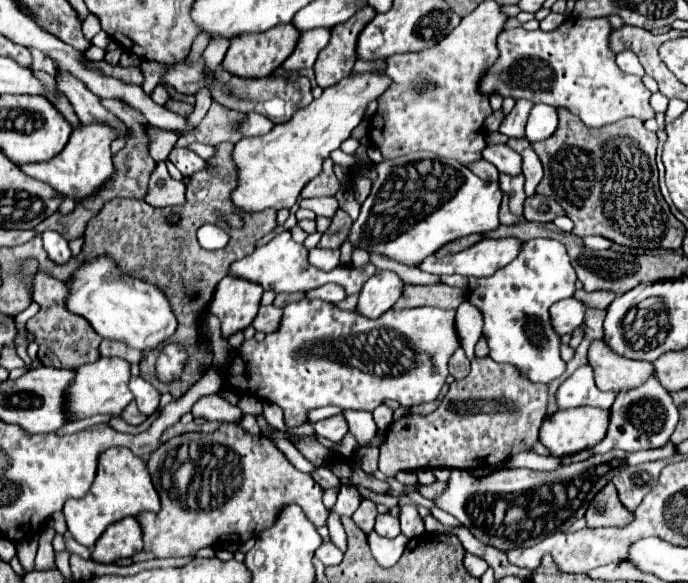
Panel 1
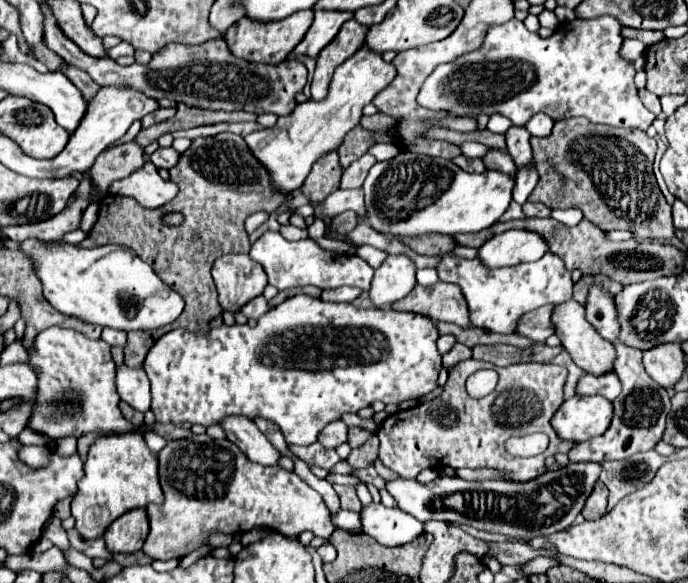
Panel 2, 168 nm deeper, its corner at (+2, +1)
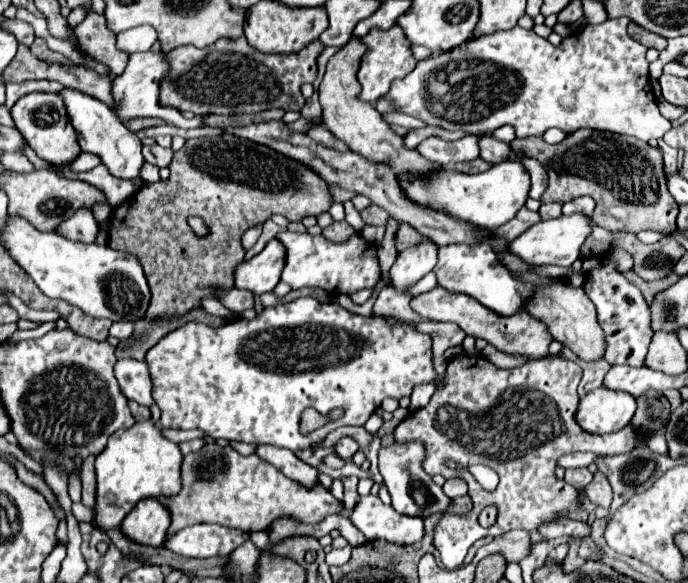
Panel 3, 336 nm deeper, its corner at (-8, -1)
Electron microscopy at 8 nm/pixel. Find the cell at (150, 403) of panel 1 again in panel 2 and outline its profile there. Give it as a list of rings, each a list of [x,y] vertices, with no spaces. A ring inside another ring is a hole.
[[[116,366],[116,390],[120,400],[128,402],[134,410],[150,410],[150,382],[142,368]]]

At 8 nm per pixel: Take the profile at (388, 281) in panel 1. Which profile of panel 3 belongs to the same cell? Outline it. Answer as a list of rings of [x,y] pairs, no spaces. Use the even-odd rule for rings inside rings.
[[[424,242],[402,250],[390,268],[390,286],[396,292],[408,292],[420,278],[424,278],[436,266],[434,242]]]

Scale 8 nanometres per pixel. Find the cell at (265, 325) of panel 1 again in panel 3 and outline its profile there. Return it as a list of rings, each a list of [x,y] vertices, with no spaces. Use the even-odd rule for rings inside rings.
[[[232,288],[230,292],[220,292],[220,302],[230,308],[232,312],[238,312],[242,314],[244,310],[250,310],[254,308],[254,294],[248,292],[248,290],[238,290],[238,288]]]

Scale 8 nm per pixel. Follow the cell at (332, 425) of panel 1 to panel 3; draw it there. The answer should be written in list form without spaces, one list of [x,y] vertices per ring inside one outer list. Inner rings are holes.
[[[340,438],[338,442],[336,442],[336,446],[334,446],[334,450],[336,450],[336,454],[340,456],[340,458],[352,458],[354,454],[356,454],[356,450],[358,450],[358,444],[352,440],[352,438]]]

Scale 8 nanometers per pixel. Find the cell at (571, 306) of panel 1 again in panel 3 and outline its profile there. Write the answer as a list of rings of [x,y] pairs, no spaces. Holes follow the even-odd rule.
[[[436,286],[430,292],[418,294],[412,298],[412,310],[418,312],[424,320],[438,320],[438,322],[454,322],[458,324],[468,336],[476,336],[486,340],[488,344],[496,346],[502,352],[510,354],[524,354],[530,358],[544,358],[548,354],[548,346],[552,342],[552,336],[544,322],[528,316],[526,312],[516,312],[514,316],[502,318],[496,316],[492,310],[484,308],[480,302],[466,294],[452,294],[442,286]]]

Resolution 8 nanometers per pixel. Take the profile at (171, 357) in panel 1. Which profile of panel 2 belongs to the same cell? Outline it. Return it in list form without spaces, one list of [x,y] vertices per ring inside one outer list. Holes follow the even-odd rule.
[[[306,294],[292,296],[270,308],[256,326],[234,324],[212,328],[208,334],[190,330],[172,330],[160,336],[148,350],[142,368],[152,384],[152,412],[160,424],[202,424],[204,428],[222,422],[226,416],[264,418],[274,422],[288,446],[316,442],[322,428],[340,420],[346,412],[358,412],[376,400],[400,404],[410,398],[422,398],[438,386],[442,356],[436,348],[438,332],[434,322],[420,314],[356,308],[352,304],[334,304]],[[350,380],[360,380],[360,394]]]

